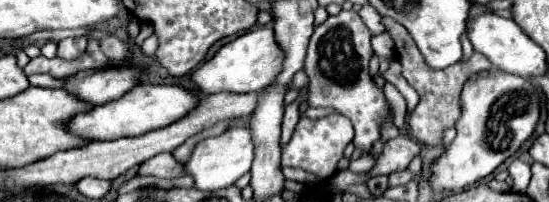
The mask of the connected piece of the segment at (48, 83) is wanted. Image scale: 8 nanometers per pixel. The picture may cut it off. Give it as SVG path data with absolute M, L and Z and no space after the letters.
M33 74L29 78L29 84L31 86L41 86L41 88L59 88L61 86L59 78L51 78L49 74Z

